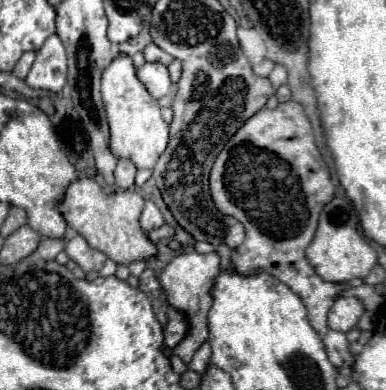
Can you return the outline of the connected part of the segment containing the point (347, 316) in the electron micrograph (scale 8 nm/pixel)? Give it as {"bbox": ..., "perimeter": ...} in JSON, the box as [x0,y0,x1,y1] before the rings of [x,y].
{"bbox":[328,296,364,332],"perimeter":[[[338,296],[328,312],[328,326],[340,332],[348,332],[358,324],[362,314],[364,314],[364,306],[358,298]]]}

